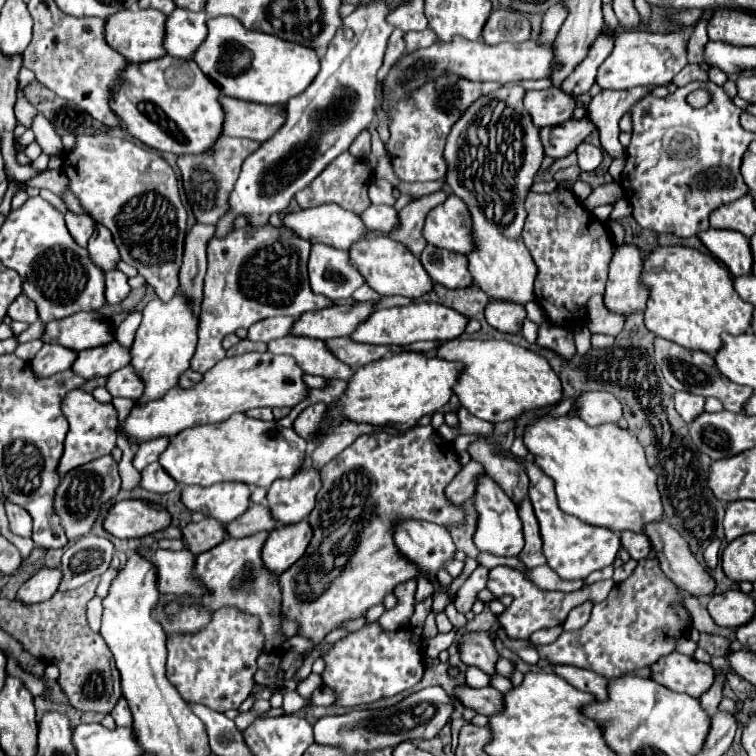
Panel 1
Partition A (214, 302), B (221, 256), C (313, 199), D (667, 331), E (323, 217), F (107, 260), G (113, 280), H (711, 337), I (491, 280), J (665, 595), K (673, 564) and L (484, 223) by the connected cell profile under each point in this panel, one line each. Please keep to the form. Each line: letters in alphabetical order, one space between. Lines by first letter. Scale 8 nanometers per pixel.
A B
C
D H
E
F
G
I L
J
K

